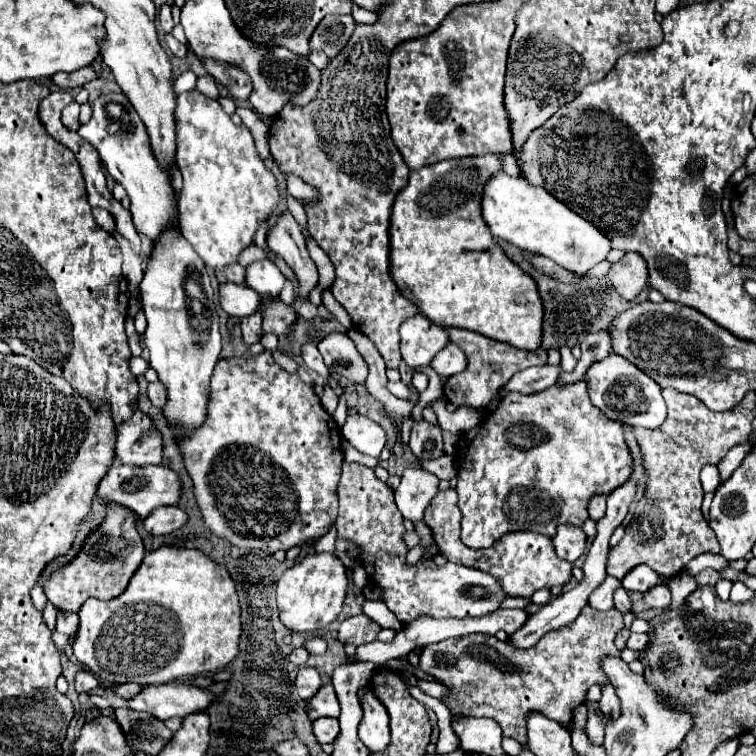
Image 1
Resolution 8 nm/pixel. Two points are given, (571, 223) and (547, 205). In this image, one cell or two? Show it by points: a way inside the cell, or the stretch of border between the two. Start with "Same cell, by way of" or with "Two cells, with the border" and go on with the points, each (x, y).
Same cell, by way of (559, 217)

